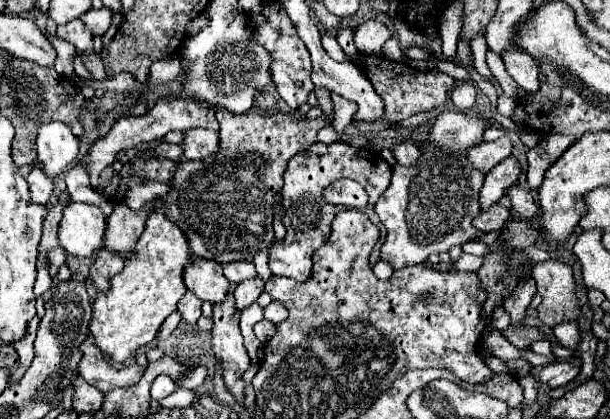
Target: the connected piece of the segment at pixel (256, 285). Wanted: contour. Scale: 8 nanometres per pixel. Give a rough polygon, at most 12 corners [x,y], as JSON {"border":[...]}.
{"border":[[259,278],[235,286],[233,296],[239,314],[259,298]]}

